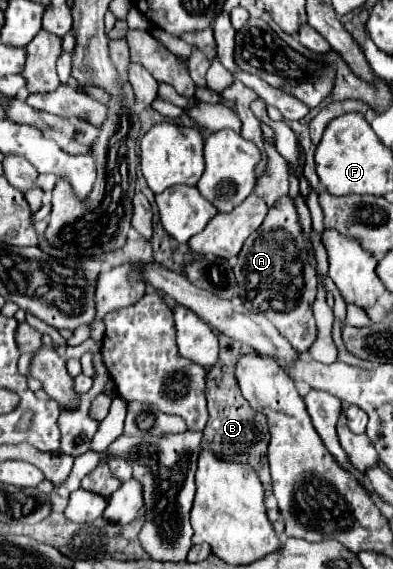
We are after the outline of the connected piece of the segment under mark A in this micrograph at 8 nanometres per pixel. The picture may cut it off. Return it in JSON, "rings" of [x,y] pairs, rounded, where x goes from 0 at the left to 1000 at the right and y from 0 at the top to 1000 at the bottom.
{"rings":[[[718,346],[677,378],[656,406],[646,406],[595,466],[595,483],[606,497],[606,518],[636,547],[677,554],[677,561],[712,582],[738,606],[774,620],[804,599],[804,564],[794,554],[794,533],[809,511],[804,476],[784,459],[779,427],[763,413],[758,374],[738,346]]]}

